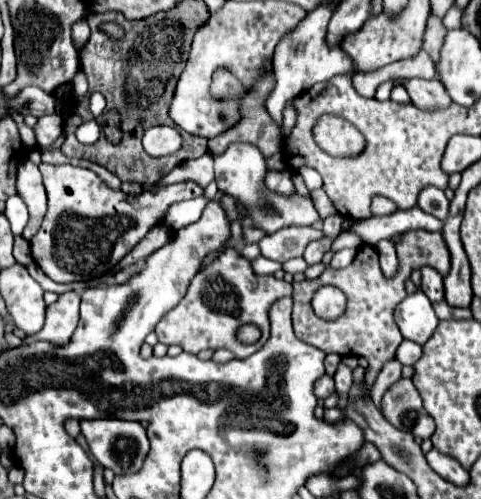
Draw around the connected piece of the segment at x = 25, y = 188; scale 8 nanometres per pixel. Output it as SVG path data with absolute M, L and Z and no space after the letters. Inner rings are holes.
M23 156L17 164L17 194L29 208L29 222L23 230L23 238L31 240L31 236L35 236L45 216L47 196L41 182L41 172L27 156Z

